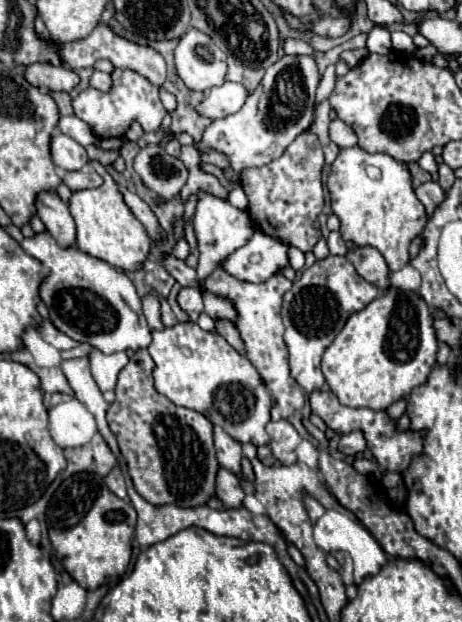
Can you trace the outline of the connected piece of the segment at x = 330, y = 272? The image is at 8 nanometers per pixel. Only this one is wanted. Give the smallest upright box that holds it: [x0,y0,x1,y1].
[282,256,380,392]

